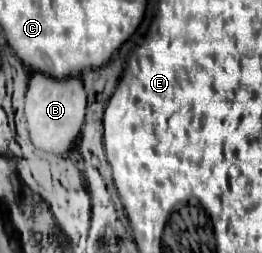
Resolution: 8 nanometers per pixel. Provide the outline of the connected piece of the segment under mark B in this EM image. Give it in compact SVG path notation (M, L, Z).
M32 74L28 92L26 92L26 108L24 108L26 124L30 140L36 148L48 150L54 154L70 152L80 136L80 128L86 116L86 92L80 84L80 78L64 78L56 80L46 74Z

